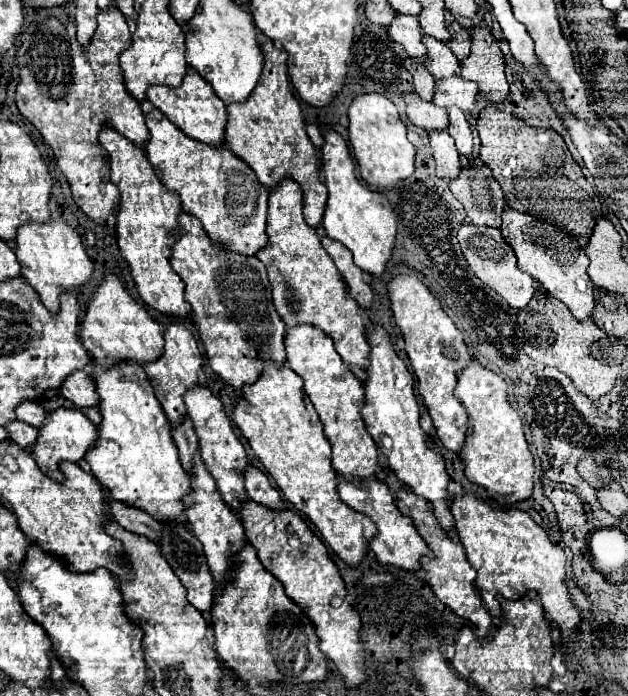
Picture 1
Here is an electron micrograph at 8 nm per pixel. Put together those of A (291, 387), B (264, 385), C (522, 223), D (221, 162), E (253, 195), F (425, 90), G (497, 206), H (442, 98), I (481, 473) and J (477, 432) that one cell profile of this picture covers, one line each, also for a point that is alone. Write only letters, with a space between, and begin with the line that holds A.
A B
C
D E
F
G
H
I J

